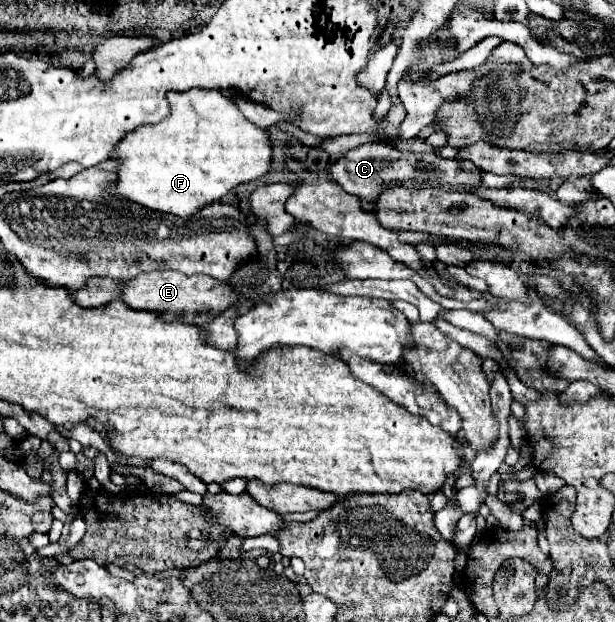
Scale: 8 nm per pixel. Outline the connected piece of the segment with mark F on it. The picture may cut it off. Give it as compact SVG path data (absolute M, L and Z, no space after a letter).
M219 89L169 93L171 115L157 125L129 133L115 153L121 157L117 195L151 211L191 217L203 205L221 201L233 187L261 179L271 169L269 131L243 117Z

